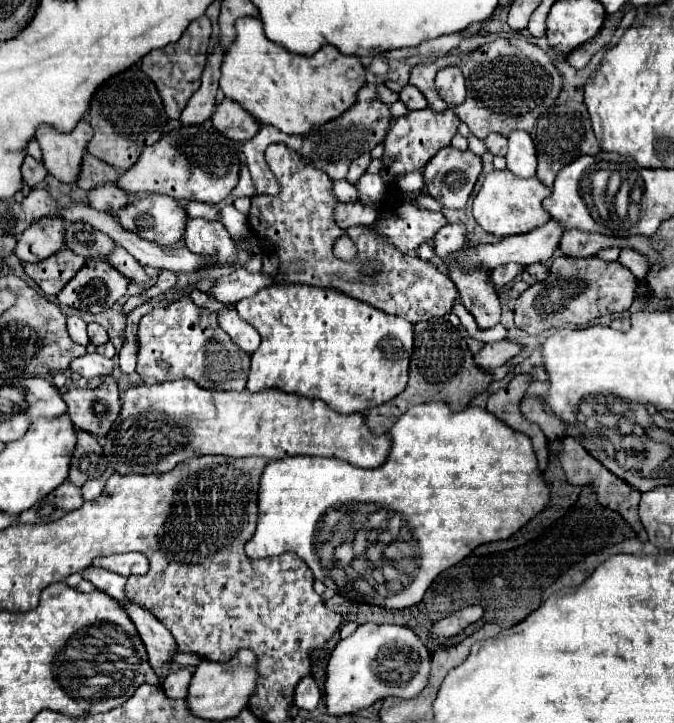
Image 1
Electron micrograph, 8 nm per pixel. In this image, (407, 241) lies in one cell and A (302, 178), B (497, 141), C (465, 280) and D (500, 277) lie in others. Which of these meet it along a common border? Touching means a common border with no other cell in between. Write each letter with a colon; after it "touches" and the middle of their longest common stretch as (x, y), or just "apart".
A: touches (391, 242)
B: apart
C: apart
D: apart

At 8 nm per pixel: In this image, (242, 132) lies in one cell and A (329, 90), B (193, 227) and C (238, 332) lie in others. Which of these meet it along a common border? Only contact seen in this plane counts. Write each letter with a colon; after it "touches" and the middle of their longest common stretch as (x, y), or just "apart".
A: touches (243, 109)
B: apart
C: apart

